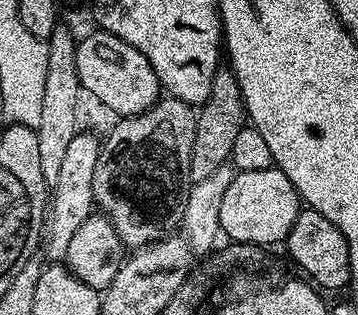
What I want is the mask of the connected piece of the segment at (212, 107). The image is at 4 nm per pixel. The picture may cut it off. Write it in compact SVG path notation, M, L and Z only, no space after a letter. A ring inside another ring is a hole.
M218 65L215 80L211 84L211 96L197 110L195 144L191 144L190 183L206 179L207 176L218 171L220 165L229 162L231 148L246 124L245 101L241 95L237 77L228 65Z

